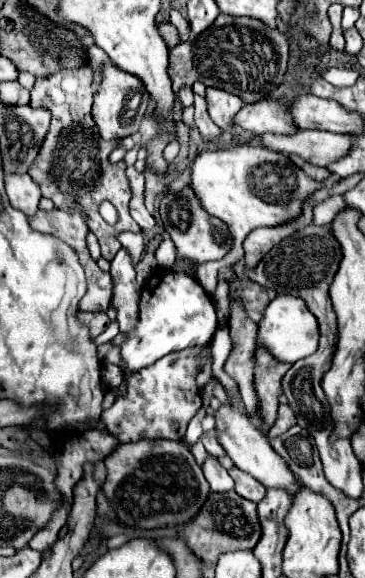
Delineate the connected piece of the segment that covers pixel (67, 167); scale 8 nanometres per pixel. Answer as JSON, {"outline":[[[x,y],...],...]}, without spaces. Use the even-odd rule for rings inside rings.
{"outline":[[[81,67],[75,71],[61,71],[57,77],[49,81],[37,81],[31,89],[31,107],[43,107],[51,111],[51,127],[47,133],[47,139],[41,147],[41,153],[31,167],[29,175],[39,185],[41,195],[51,199],[57,209],[71,209],[77,203],[83,207],[87,225],[95,233],[101,245],[101,255],[111,261],[115,253],[121,249],[121,243],[115,239],[121,231],[133,231],[141,233],[141,227],[131,219],[129,215],[129,199],[131,199],[131,187],[129,179],[125,175],[125,163],[119,161],[117,165],[109,163],[109,153],[119,145],[119,141],[103,141],[97,133],[97,127],[91,117],[91,79],[93,73],[89,67]],[[63,91],[71,91],[63,95]],[[51,95],[63,95],[63,97],[51,97]],[[111,201],[119,211],[119,223],[107,225],[103,217],[99,215],[99,203]]]}

